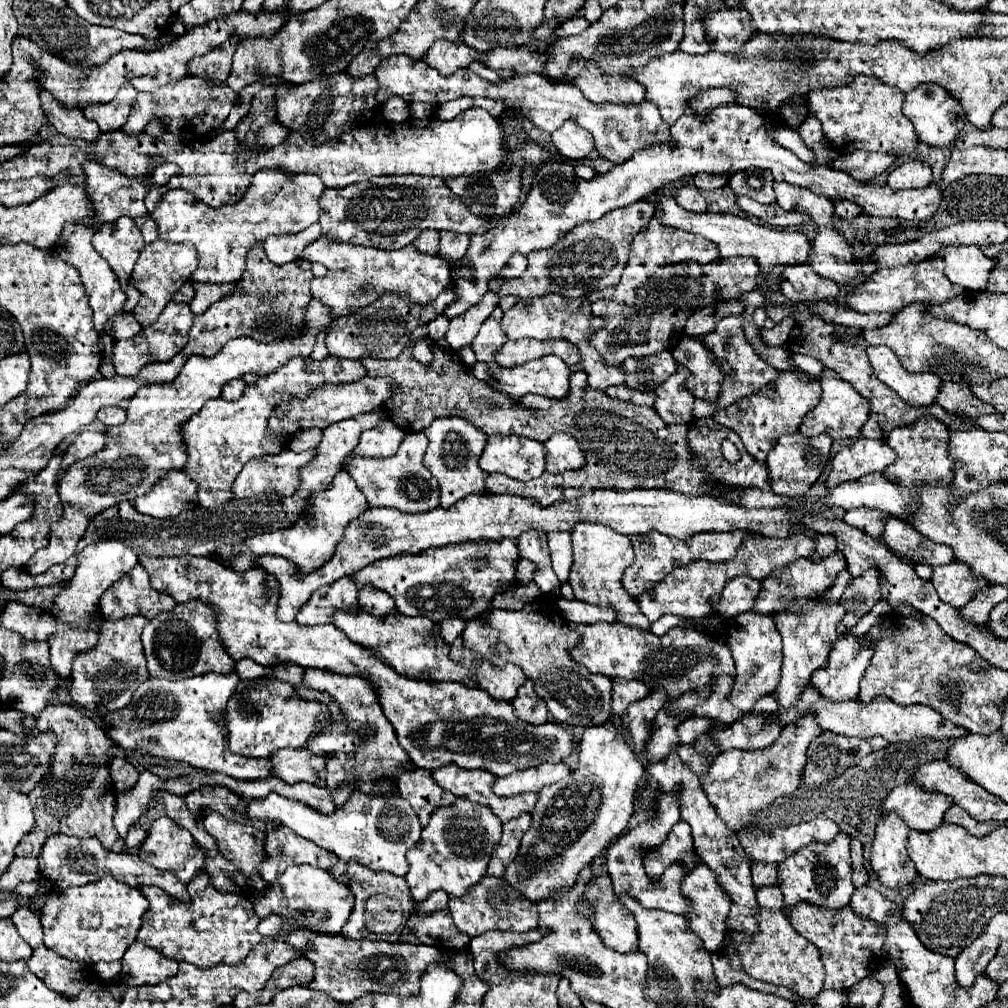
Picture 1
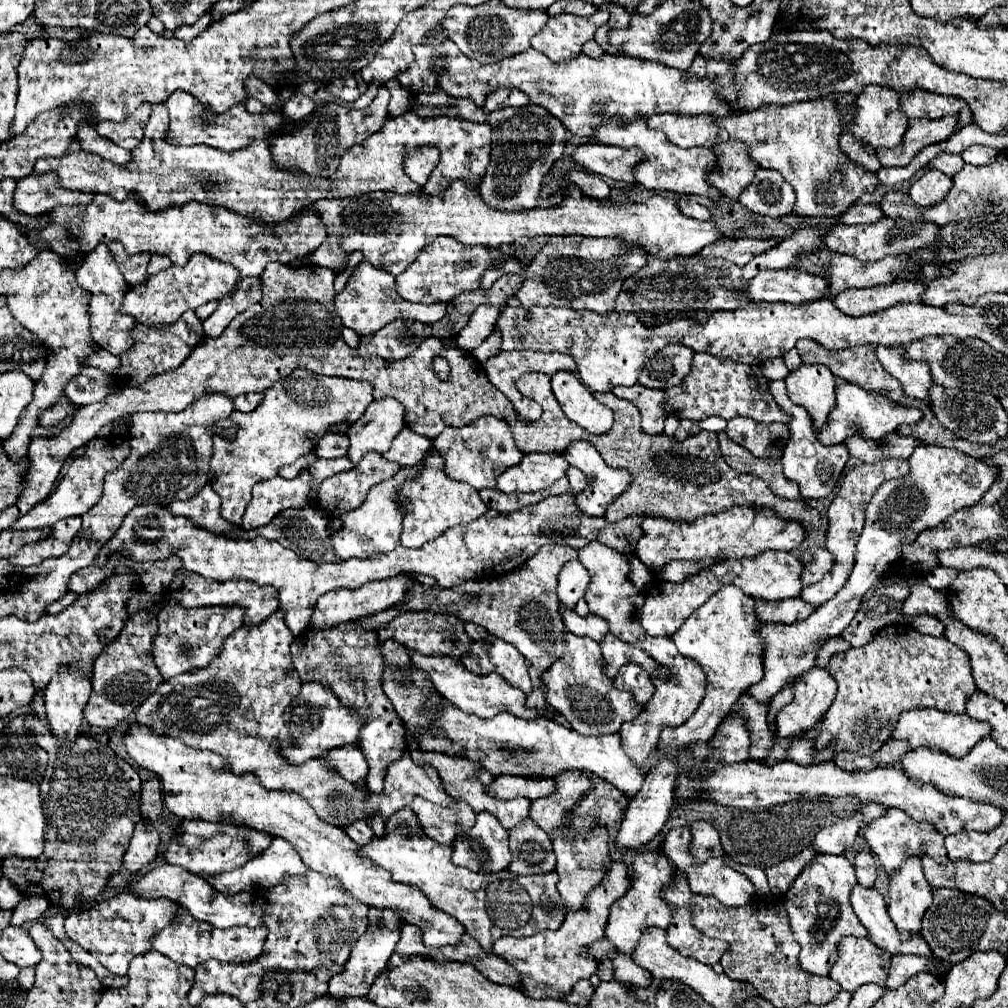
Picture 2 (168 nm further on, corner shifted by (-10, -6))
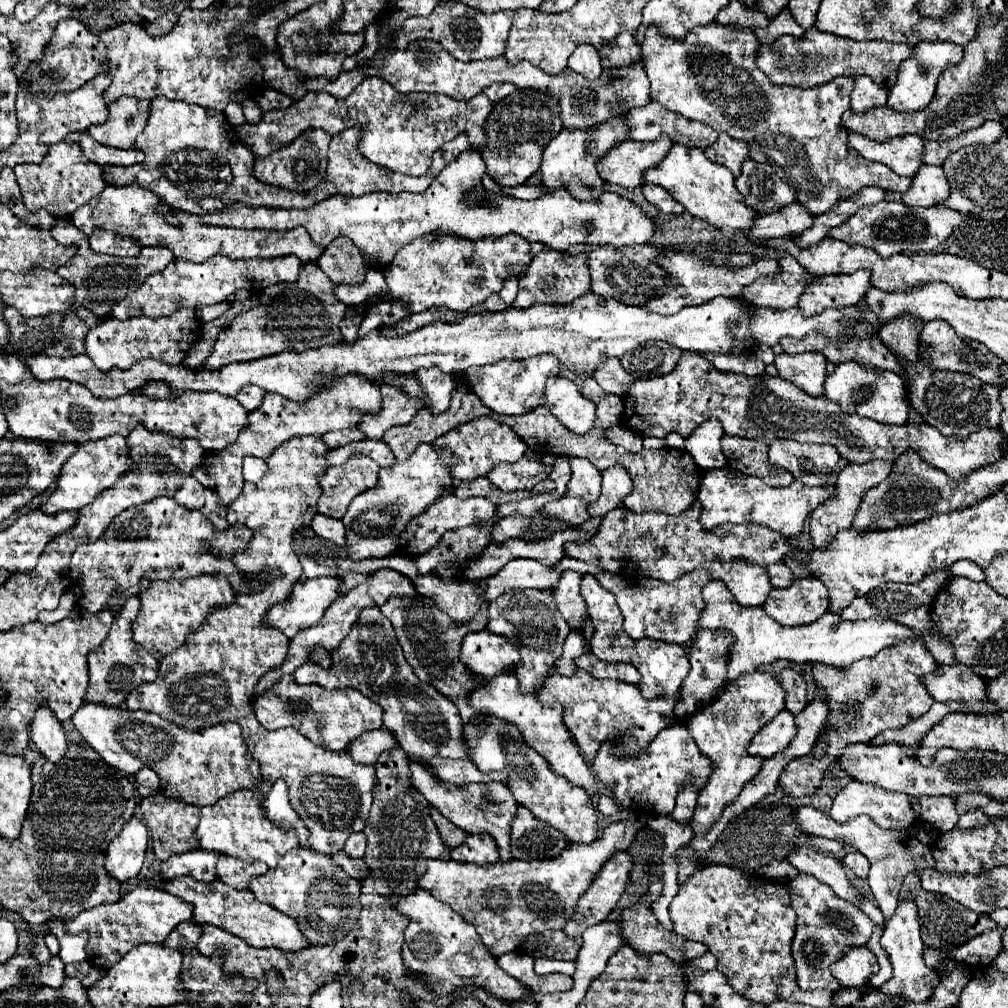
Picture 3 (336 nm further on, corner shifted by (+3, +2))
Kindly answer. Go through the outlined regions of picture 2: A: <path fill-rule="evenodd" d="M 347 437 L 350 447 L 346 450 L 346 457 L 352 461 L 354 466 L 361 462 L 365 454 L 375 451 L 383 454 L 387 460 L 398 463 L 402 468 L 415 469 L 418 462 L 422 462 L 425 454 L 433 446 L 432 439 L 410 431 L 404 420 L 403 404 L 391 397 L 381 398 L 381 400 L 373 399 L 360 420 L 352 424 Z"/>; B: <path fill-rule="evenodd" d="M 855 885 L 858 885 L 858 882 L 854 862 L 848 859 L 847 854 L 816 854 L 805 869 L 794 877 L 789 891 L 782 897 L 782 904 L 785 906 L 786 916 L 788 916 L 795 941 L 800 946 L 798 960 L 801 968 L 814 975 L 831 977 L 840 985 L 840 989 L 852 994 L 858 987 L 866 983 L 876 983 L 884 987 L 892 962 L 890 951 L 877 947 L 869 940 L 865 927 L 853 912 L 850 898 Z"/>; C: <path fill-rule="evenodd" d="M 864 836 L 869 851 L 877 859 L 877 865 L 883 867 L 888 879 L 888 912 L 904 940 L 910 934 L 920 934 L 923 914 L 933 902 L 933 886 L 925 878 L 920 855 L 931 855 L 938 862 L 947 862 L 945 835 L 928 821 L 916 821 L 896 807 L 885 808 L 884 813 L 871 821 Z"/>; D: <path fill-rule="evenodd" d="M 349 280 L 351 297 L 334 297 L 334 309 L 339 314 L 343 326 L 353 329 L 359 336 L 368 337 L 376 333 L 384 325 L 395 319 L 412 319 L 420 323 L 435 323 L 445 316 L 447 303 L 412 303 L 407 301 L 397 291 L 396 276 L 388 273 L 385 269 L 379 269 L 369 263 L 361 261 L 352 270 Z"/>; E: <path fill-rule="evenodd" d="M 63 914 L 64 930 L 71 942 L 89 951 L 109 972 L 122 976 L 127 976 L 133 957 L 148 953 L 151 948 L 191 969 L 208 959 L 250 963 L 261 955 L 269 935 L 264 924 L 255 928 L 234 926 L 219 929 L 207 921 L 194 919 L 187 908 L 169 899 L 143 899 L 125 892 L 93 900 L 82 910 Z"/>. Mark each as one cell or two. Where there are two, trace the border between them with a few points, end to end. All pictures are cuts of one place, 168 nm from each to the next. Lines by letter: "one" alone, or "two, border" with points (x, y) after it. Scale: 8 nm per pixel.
A: two, border (406, 426), (394, 437), (384, 454)
B: two, border (867, 937), (846, 934), (836, 944), (835, 960), (829, 967), (828, 975)
C: two, border (919, 856), (915, 854), (907, 856), (894, 871), (887, 874)
D: one
E: two, border (176, 904), (172, 919), (152, 936), (150, 940), (152, 947)

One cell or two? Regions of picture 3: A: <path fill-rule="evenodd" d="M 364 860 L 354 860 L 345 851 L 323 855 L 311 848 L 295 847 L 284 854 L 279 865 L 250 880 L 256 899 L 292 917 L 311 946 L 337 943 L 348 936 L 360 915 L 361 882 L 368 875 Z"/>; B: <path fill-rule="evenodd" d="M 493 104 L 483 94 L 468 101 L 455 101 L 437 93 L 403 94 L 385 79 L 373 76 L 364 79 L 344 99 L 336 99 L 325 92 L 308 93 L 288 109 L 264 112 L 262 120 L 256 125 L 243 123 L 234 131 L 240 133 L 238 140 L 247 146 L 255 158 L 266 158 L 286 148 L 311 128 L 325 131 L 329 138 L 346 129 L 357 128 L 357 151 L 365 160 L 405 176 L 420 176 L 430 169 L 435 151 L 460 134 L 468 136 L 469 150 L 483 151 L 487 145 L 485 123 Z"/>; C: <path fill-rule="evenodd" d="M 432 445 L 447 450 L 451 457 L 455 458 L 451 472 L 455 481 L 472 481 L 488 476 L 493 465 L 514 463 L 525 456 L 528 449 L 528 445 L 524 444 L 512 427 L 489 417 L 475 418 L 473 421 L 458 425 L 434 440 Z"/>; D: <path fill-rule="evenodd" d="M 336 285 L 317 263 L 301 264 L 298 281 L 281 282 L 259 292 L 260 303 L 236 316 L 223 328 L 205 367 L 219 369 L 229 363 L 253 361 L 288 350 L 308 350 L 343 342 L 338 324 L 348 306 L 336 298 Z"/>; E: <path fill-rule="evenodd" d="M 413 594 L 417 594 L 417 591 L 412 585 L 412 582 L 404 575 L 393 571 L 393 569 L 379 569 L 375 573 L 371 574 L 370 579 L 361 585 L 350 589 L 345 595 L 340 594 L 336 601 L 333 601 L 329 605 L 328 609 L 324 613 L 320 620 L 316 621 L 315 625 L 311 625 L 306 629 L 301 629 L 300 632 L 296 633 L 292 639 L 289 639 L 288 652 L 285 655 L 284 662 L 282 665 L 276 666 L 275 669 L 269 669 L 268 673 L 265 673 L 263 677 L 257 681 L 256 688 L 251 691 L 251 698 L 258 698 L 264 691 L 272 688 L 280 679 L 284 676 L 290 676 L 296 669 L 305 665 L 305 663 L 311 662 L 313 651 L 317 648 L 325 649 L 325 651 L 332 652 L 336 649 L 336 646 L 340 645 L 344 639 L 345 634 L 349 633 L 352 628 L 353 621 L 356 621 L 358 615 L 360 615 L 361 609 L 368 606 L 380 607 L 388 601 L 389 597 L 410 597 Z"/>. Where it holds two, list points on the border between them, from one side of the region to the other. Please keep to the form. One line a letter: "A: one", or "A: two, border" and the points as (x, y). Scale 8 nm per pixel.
A: two, border (331, 856), (349, 876), (356, 878), (360, 882)
B: one
C: one
D: one
E: one

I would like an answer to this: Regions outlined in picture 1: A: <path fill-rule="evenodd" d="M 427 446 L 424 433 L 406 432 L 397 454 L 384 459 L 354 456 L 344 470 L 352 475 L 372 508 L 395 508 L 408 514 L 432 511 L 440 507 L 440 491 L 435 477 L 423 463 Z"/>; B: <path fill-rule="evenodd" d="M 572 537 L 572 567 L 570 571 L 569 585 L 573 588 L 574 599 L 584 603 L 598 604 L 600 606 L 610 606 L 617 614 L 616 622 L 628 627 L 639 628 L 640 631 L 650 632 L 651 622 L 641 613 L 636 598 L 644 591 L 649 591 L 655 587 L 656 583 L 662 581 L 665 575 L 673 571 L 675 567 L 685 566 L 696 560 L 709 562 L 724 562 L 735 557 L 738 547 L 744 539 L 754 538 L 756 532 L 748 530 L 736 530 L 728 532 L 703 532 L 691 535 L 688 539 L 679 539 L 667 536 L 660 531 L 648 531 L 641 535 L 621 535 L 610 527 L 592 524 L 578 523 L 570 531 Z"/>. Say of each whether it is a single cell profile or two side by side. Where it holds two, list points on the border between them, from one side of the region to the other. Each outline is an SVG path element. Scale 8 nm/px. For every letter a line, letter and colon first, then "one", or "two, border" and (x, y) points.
A: one
B: two, border (629, 536), (633, 560), (623, 572), (621, 584), (624, 590), (635, 598)

